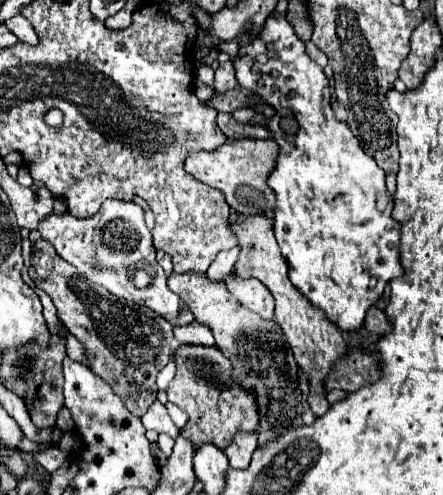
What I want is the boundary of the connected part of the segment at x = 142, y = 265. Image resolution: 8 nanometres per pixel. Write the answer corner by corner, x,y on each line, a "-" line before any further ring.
107,200
91,218
75,218
71,214
51,214
39,222
41,236
53,244
57,254
73,264
87,280
105,286
121,300
147,306
157,314
177,316
179,296
167,288
167,274
155,260
151,232
145,226
143,208
135,202

